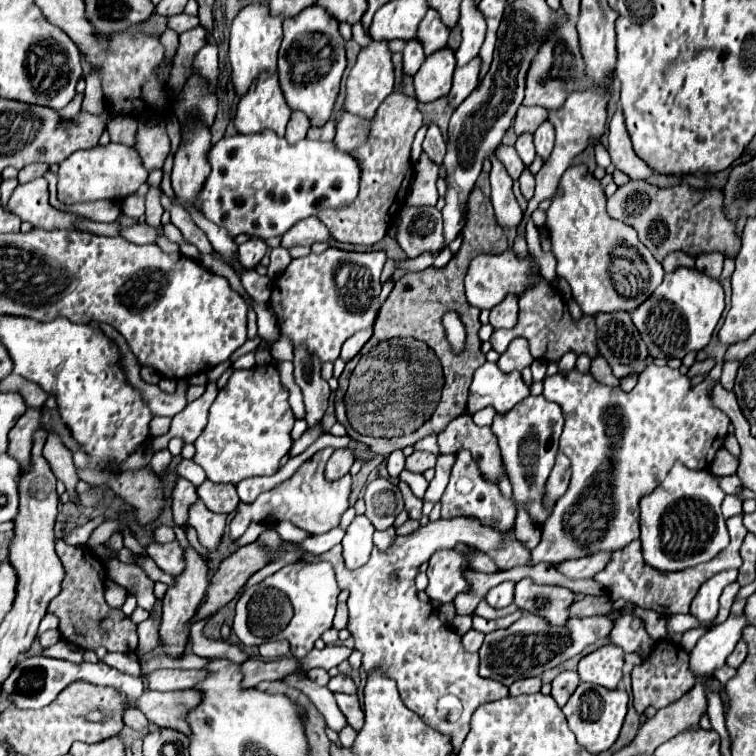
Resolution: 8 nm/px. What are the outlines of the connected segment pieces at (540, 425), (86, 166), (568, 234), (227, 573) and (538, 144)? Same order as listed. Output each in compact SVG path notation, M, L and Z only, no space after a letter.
M529 395L525 401L515 405L507 415L497 415L493 419L491 431L497 437L499 451L503 457L503 467L513 485L513 499L517 505L523 505L531 521L537 527L543 527L553 509L543 507L545 483L555 465L555 455L559 449L559 437L563 431L563 411L557 403L545 401L543 395Z
M109 143L107 147L93 147L87 151L75 151L75 155L67 157L59 163L57 171L57 199L63 205L81 203L81 201L95 201L99 197L109 201L123 201L125 197L133 195L143 183L147 181L147 171L143 169L141 157L135 149Z
M585 165L565 171L559 187L563 195L553 197L547 211L547 229L551 235L553 255L557 257L557 275L563 277L573 291L573 299L583 315L615 313L619 309L631 313L637 309L657 285L663 281L663 267L637 239L633 227L611 219L605 211L605 193L601 183Z
M251 543L251 545L239 547L239 551L235 551L227 559L223 559L207 589L207 601L199 607L193 621L211 617L223 605L227 605L231 599L235 599L239 595L241 587L249 581L249 577L253 573L257 573L259 569L263 569L269 561L271 561L271 553L261 543Z
M545 121L533 135L533 143L537 149L537 157L543 159L543 163L549 159L551 151L553 151L553 141L555 141L555 133L549 121Z

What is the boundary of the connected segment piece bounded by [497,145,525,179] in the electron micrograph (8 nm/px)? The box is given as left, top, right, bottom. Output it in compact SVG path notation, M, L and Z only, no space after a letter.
M499 145L499 149L497 149L497 157L501 159L501 163L505 165L507 173L509 173L513 179L519 179L519 175L525 171L523 161L521 161L521 159L519 159L519 155L515 153L515 147Z

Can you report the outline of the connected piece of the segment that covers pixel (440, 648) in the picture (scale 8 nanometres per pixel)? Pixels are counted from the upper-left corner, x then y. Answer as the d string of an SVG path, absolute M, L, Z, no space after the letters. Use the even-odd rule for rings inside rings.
M467 517L427 523L411 535L398 536L387 551L374 547L369 561L355 571L349 571L345 567L341 545L335 545L323 555L303 555L303 559L309 561L329 561L335 569L337 583L349 589L351 597L347 600L347 629L355 639L355 649L363 653L363 669L371 671L373 667L381 667L391 679L395 679L403 703L415 711L429 727L453 737L455 749L461 747L465 735L469 733L471 715L475 709L483 703L491 703L509 695L507 687L499 685L497 681L479 677L479 655L463 651L461 637L449 627L439 629L439 619L429 619L433 605L421 603L417 597L415 577L419 573L419 567L429 561L435 549L455 547L459 543L485 551L501 569L527 565L529 561L529 549L525 549L513 537L513 531L501 535L497 529L485 527L477 519ZM443 697L457 699L459 709L453 709L455 713L441 709L439 701Z

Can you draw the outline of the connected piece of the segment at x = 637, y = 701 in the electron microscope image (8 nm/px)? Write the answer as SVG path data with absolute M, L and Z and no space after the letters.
M665 639L659 641L659 645L655 647L653 655L649 661L641 663L639 667L635 667L631 671L631 679L633 679L633 705L637 709L637 713L643 713L647 707L667 707L671 703L675 703L679 697L683 697L689 689L693 689L693 685L697 683L695 677L691 677L689 665L687 665L687 653L675 645L673 641Z

